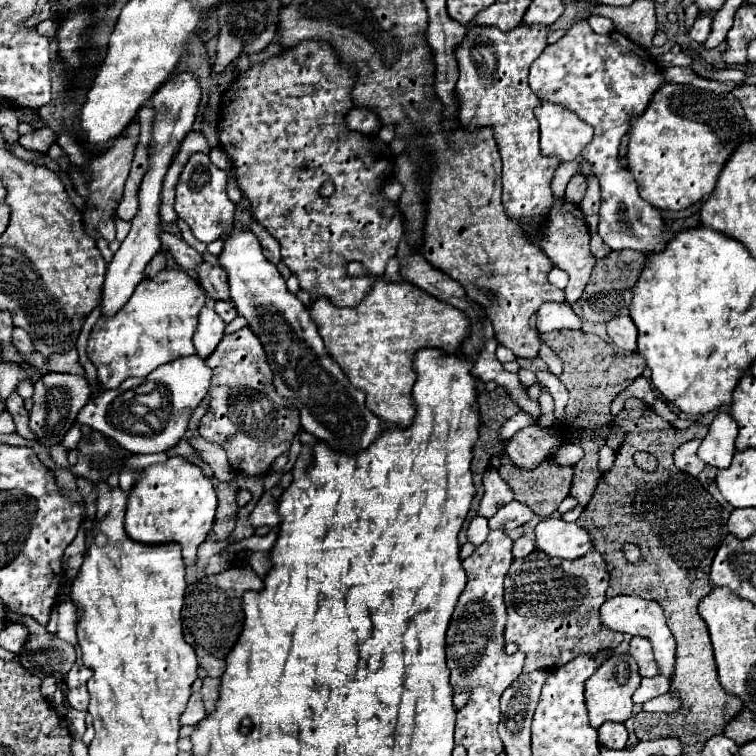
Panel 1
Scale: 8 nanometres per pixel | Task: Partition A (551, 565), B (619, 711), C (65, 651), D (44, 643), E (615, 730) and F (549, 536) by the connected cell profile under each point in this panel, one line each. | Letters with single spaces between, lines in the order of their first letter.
A
B
C D
E
F

